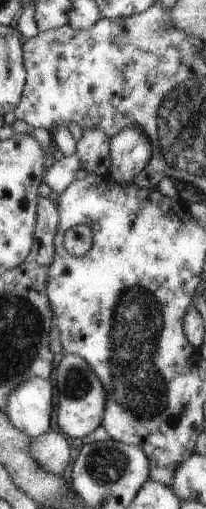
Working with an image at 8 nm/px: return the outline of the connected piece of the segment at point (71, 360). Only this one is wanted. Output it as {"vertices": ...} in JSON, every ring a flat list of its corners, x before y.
{"vertices":[[68,354,59,362,56,368,56,386,58,386,57,423,66,436,82,438,96,430,101,425,106,408,106,392,100,379,90,368,88,363,78,354]]}

